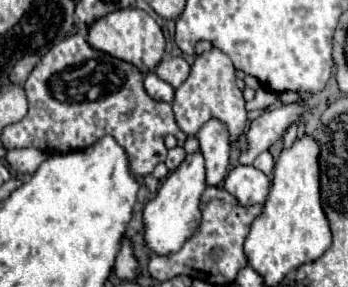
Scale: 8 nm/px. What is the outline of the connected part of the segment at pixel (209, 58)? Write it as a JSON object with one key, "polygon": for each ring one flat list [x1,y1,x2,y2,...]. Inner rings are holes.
{"polygon":[[212,48,196,56,188,80,176,90,176,98,174,98,176,124,184,134,196,134,200,126,210,118,218,118,228,126,230,140,236,140,246,130,246,122,248,122,246,106,244,106,246,102,242,90,236,86,234,72,236,68,232,60,218,48]]}

